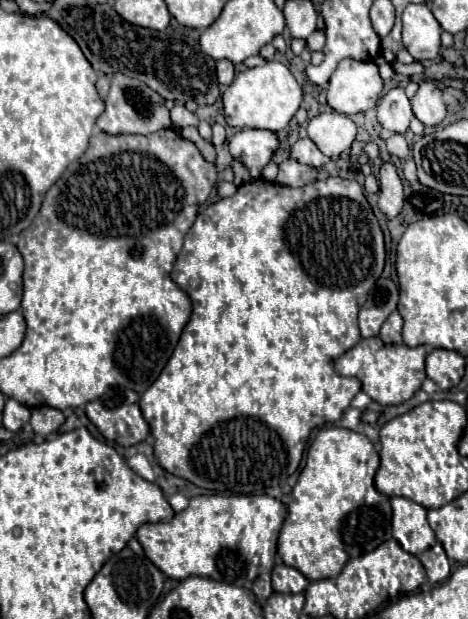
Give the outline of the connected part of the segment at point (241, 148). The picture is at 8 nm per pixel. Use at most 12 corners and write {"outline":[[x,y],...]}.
{"outline":[[242,129],[228,141],[230,155],[252,179],[272,159],[276,133]]}

